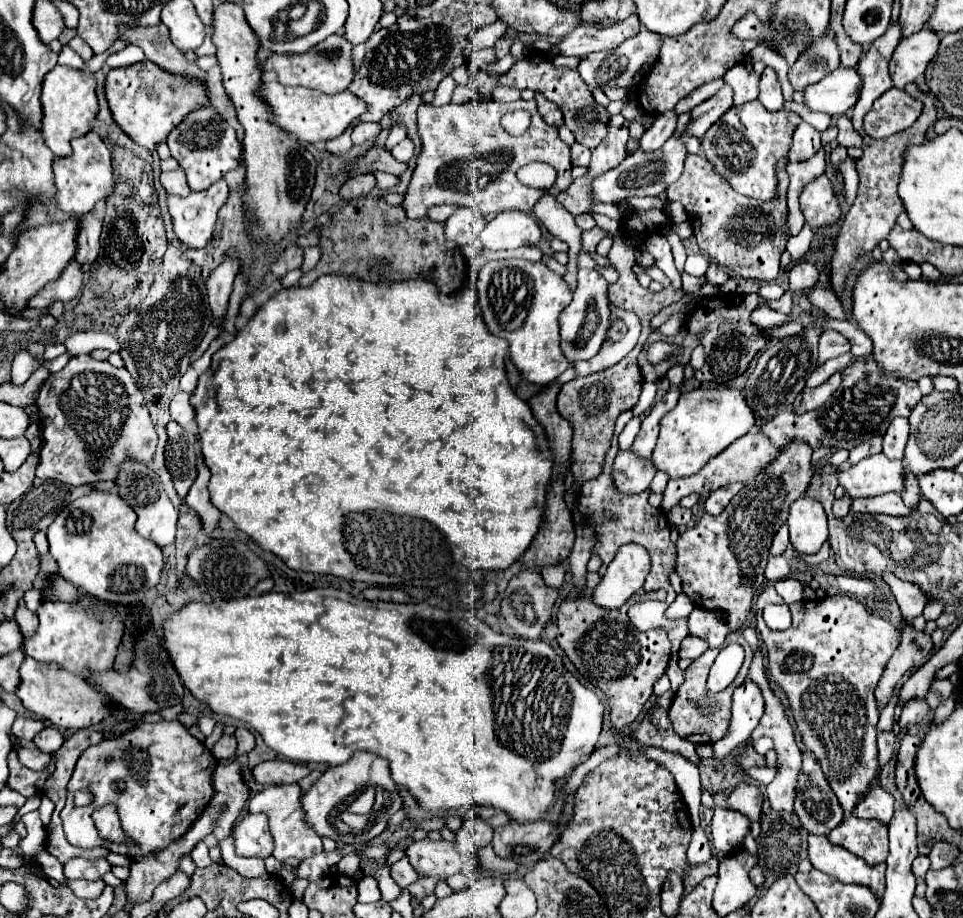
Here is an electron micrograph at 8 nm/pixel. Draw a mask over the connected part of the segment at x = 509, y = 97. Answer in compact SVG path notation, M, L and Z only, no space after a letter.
M499 86L492 92L492 99L500 102L514 102L521 98L520 91L515 88Z

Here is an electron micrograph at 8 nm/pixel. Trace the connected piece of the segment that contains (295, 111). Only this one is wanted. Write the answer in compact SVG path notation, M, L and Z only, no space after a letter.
M263 83L259 89L259 95L263 95L267 103L271 103L275 111L275 123L305 143L335 139L349 127L353 119L359 119L363 113L367 113L367 103L355 97L351 91L337 93L337 95L325 95L321 91L311 91L305 87Z

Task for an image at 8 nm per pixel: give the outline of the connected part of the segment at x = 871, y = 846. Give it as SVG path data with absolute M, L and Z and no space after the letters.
M853 813L845 815L839 827L835 827L827 839L833 845L839 845L857 857L863 857L871 867L883 863L887 859L889 843L887 843L887 825L875 819L859 819Z

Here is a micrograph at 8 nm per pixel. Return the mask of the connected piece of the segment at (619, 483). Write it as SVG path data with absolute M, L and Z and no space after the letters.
M619 451L617 459L615 459L615 487L619 487L619 491L623 493L639 493L645 491L651 483L651 479L655 477L657 467L653 463L653 459L645 459L633 451Z

